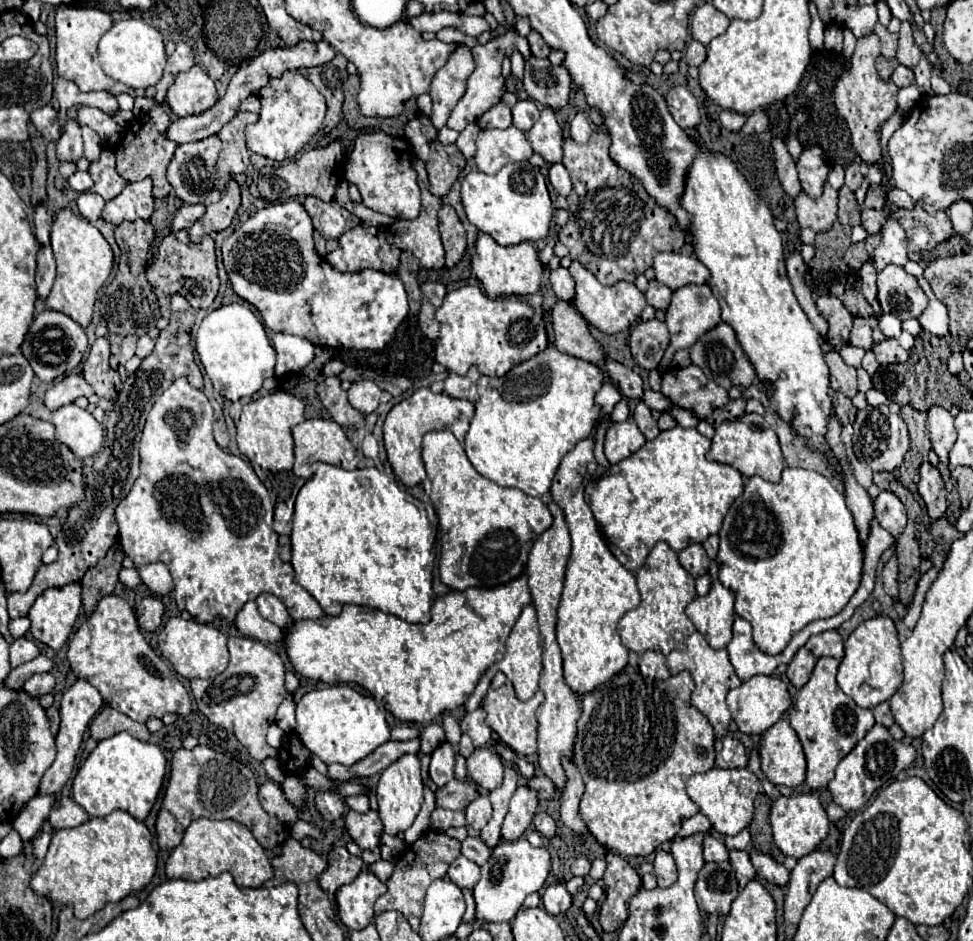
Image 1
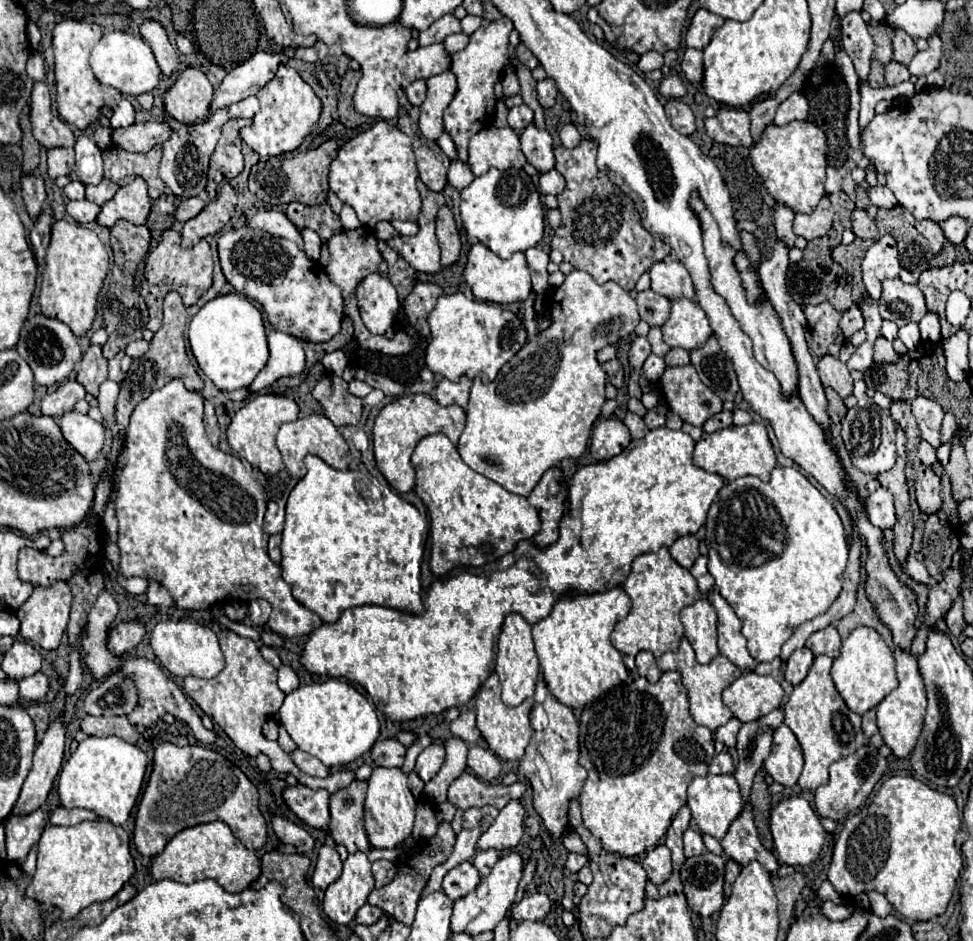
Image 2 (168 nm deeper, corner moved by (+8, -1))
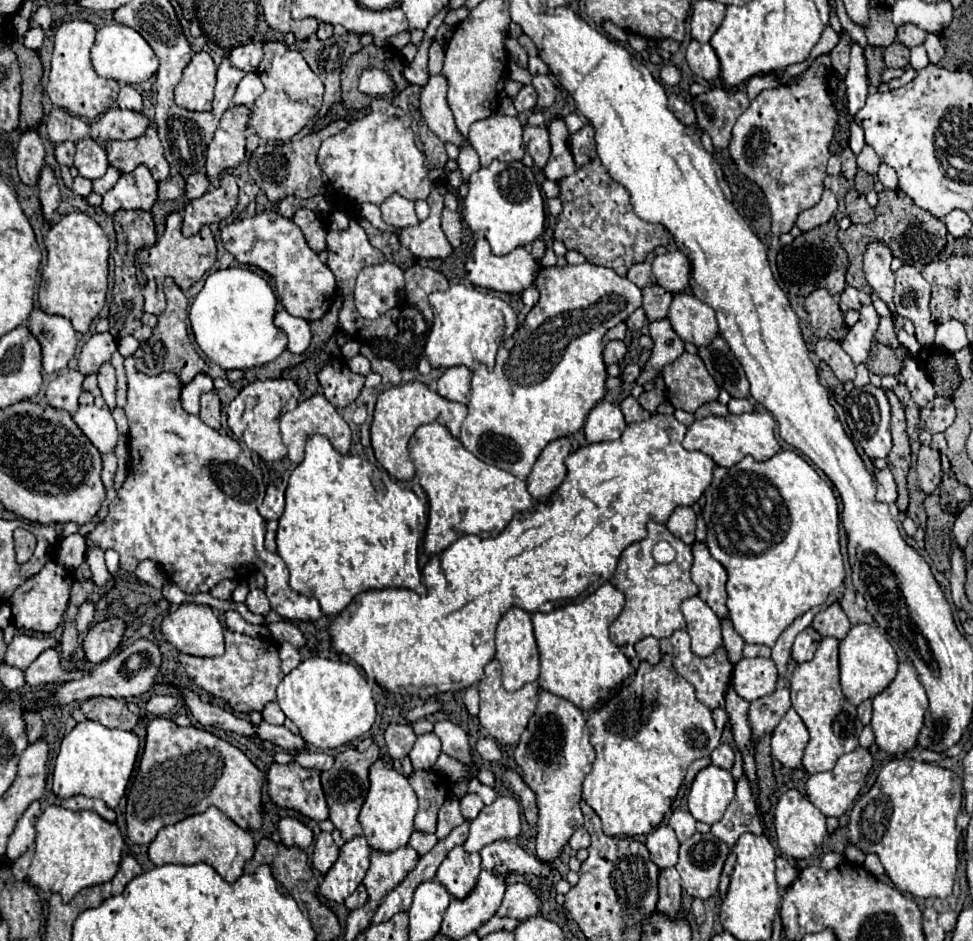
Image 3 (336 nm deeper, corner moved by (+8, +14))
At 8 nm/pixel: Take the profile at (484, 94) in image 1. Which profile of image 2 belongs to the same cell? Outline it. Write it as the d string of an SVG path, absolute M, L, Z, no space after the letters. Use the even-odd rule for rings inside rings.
M506 17L486 23L476 33L470 35L470 43L466 49L452 55L450 69L454 71L456 79L458 79L458 91L456 91L452 103L444 111L444 127L452 135L458 157L464 163L468 161L468 153L466 153L468 139L492 123L492 115L494 115L494 107L496 107L494 83L500 79L502 69L508 63L508 37L510 37L512 29L514 29L512 21Z

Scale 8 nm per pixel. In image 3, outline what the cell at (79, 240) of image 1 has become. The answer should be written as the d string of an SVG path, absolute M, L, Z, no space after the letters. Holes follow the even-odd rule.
M72 212L62 216L62 220L48 230L44 246L48 252L48 260L42 270L44 288L38 296L40 310L52 316L68 318L76 332L86 334L92 320L98 316L106 302L110 256L108 236L90 216L86 216L84 212Z

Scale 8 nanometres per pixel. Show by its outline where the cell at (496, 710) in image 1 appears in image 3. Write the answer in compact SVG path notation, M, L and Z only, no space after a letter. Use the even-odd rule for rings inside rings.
M492 660L486 666L486 678L480 680L478 688L480 688L480 714L478 714L480 732L484 736L492 736L494 740L498 740L504 746L518 744L520 734L524 732L530 716L536 710L536 704L538 704L538 686L534 688L534 684L524 684L516 692L506 692L502 682L500 682L500 664L496 660Z

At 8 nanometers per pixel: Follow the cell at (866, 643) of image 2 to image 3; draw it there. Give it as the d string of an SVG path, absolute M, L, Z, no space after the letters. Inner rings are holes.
M856 624L850 628L846 638L840 642L840 684L850 704L874 698L894 680L898 672L898 656L884 634L868 624Z

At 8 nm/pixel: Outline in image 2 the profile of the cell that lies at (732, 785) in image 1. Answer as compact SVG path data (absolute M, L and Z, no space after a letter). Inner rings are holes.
M704 775L694 777L688 785L688 807L692 811L692 819L698 823L702 833L708 833L716 839L722 839L732 821L742 813L744 799L740 793L740 785L734 779L734 775Z

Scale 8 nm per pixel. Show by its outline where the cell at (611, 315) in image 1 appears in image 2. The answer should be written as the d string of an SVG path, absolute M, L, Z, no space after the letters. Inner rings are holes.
M570 271L564 279L564 283L552 293L552 299L550 299L550 315L552 315L552 327L548 327L548 331L540 331L534 339L530 339L500 371L498 371L498 377L492 381L492 383L482 383L480 379L474 379L474 385L470 389L470 401L468 401L468 407L466 407L466 427L460 435L460 441L458 441L458 453L462 457L462 461L474 469L476 473L492 479L494 483L502 485L506 491L510 493L516 493L516 495L522 495L522 497L528 497L530 491L538 485L540 477L552 469L552 467L558 467L562 459L568 459L568 457L580 457L588 445L588 439L590 439L590 431L592 431L592 425L594 421L598 419L600 415L600 409L604 405L604 385L606 385L606 373L604 369L600 367L600 363L596 361L596 351L610 345L610 343L618 343L620 339L626 339L634 327L638 325L640 321L640 315L638 315L638 309L636 309L636 301L628 295L628 291L624 291L618 283L614 281L608 281L604 285L598 285L586 271Z

